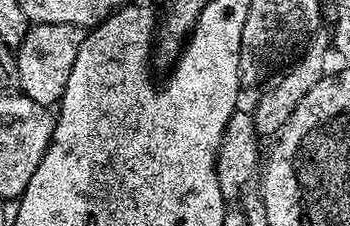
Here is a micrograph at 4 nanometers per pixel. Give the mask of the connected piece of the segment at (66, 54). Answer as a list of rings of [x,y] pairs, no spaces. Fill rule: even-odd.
[[[36,23],[30,26],[24,41],[16,49],[16,83],[19,83],[21,94],[41,107],[53,108],[62,102],[64,85],[68,85],[68,73],[80,53],[80,45],[86,39],[86,31],[76,25],[59,23]]]

